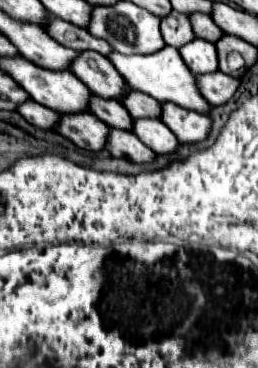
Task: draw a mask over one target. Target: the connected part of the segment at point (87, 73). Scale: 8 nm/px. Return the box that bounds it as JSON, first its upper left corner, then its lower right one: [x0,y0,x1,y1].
[71,51,127,99]

